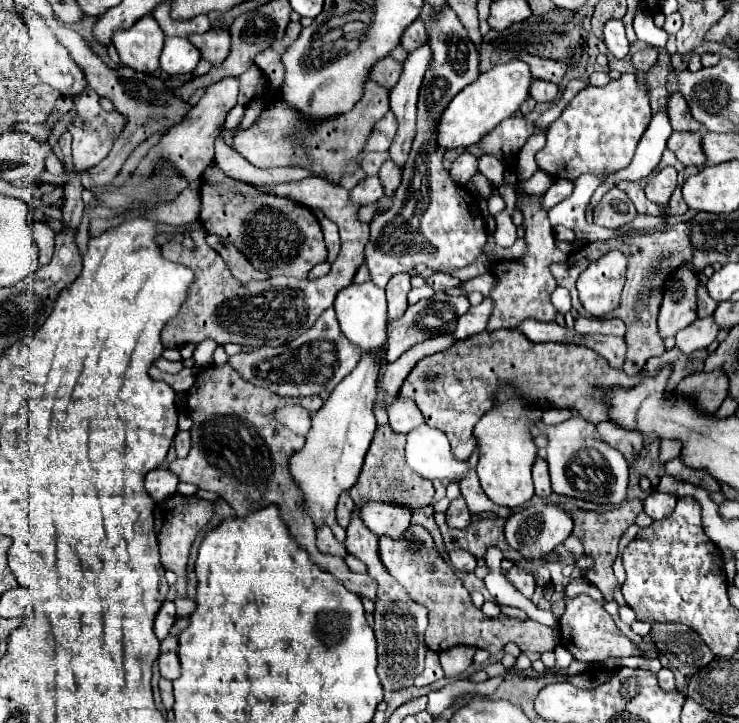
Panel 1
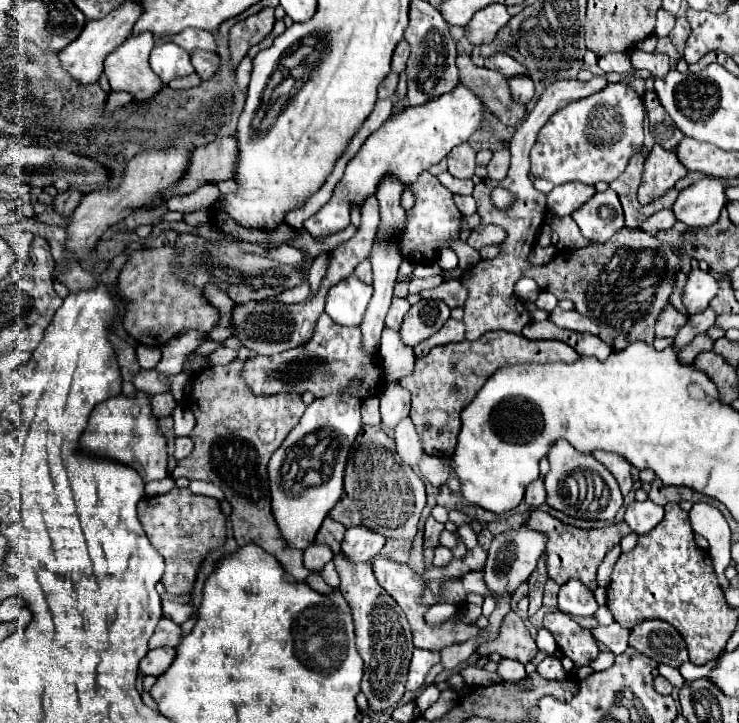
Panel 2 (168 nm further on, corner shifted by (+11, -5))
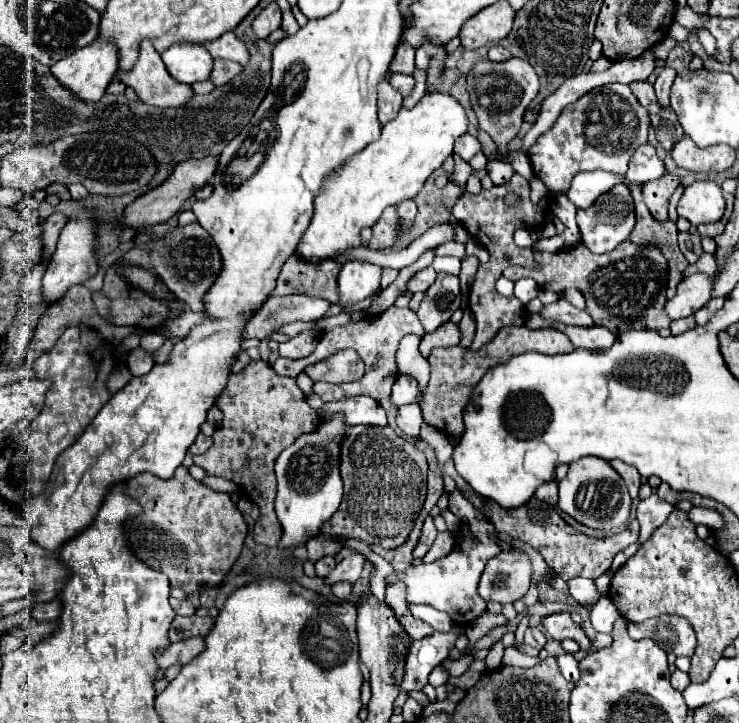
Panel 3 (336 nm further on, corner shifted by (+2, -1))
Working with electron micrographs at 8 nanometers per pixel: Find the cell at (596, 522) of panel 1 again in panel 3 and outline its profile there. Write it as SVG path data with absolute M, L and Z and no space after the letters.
M530 499L526 505L522 505L518 509L502 509L498 503L488 501L486 515L492 519L498 533L506 533L510 537L522 539L522 541L530 543L532 547L536 547L542 553L542 557L546 559L548 567L556 575L560 575L564 581L574 579L574 577L590 577L590 579L600 577L602 573L606 573L610 569L616 553L624 551L628 545L638 541L638 533L630 531L630 529L624 529L624 531L604 537L604 539L588 537L588 535L576 531L574 527L570 527L556 513L556 509L552 509L546 503L540 503L536 499Z

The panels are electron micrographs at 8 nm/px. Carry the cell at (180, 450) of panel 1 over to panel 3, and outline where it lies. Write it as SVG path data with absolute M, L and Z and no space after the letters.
M198 435L196 437L196 441L190 445L190 453L192 455L200 455L200 453L204 453L208 447L212 445L212 437L206 437L206 435Z

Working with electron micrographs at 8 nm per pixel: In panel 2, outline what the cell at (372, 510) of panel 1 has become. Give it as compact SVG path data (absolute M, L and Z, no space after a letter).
M349 527L341 543L341 555L351 563L369 561L385 545L385 537L375 531L365 531L365 527Z

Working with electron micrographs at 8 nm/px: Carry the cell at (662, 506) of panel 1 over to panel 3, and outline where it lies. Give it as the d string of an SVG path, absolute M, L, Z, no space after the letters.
M652 493L648 499L642 499L636 507L636 519L640 523L640 544L644 544L646 539L652 535L654 529L658 529L668 515L674 511L674 505L662 501L656 493Z

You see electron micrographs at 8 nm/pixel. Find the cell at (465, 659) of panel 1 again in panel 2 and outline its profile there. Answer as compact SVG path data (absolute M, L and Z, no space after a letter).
M519 527L517 531L505 531L501 535L497 535L489 547L489 555L487 555L487 563L483 567L483 577L485 577L485 585L487 589L495 595L495 611L489 615L489 625L473 639L465 641L465 643L457 643L457 645L449 645L441 651L441 663L445 669L455 669L459 663L467 661L479 645L487 643L487 641L493 641L499 633L499 627L501 627L501 621L505 617L505 613L509 611L509 603L511 603L511 597L515 593L515 589L525 583L529 579L529 575L533 573L539 557L543 555L543 549L545 549L545 537L539 533L539 531L529 531L527 527Z

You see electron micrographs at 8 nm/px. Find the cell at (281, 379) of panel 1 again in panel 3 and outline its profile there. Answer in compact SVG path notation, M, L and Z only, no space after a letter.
M388 307L384 313L376 315L376 317L366 317L358 323L348 323L348 325L342 325L342 327L334 327L330 331L324 331L324 335L320 337L316 349L312 351L312 355L308 357L302 357L302 359L284 359L284 357L278 357L274 363L272 363L272 369L278 373L278 375L286 375L286 377L296 377L302 369L306 369L308 365L314 365L334 353L338 353L340 349L354 349L360 359L366 363L366 373L360 381L356 383L348 383L348 385L330 385L330 383L316 383L314 385L314 393L330 403L330 401L340 401L342 397L356 397L356 395L368 395L372 399L388 399L390 397L390 389L394 385L394 379L398 377L398 369L396 369L396 361L394 361L394 353L396 353L396 347L398 347L398 341L408 335L408 333L414 333L414 335L424 335L424 329L416 317L416 313L410 309L410 307Z

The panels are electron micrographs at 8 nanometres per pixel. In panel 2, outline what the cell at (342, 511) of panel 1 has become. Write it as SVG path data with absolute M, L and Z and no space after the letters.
M329 517L325 519L325 523L321 525L317 537L315 537L315 543L325 543L329 545L329 549L333 553L339 553L339 545L341 545L341 539L345 535L345 527L341 527L339 523L333 523Z

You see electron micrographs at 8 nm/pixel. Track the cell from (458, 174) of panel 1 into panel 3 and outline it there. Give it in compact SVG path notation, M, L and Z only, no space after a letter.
M462 135L460 139L456 139L456 145L454 145L454 153L458 157L462 157L464 161L470 161L476 153L480 151L480 141L472 135Z

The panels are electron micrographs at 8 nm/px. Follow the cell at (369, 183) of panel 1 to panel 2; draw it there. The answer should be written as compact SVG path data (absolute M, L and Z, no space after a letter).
M459 85L457 89L453 89L451 93L445 93L445 95L439 95L435 99L429 99L427 103L423 105L417 105L417 107L405 107L405 111L401 113L393 113L383 125L381 129L377 129L365 143L363 147L357 151L357 155L347 163L345 167L345 173L341 177L341 181L337 183L335 191L331 199L313 215L305 221L305 229L313 235L313 237L327 237L327 235L333 235L341 229L345 229L350 224L350 215L353 205L361 207L371 195L375 195L379 183L385 179L385 177L393 177L397 179L401 185L411 185L417 181L417 177L421 175L421 171L427 171L431 165L437 165L443 157L447 157L447 153L455 147L455 145L461 145L465 143L473 131L479 127L481 123L481 117L483 117L483 111L485 107L481 105L481 99L475 97L469 89L465 89L463 85Z

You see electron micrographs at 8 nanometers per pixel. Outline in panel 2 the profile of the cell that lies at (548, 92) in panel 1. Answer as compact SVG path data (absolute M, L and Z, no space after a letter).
M515 75L507 79L509 83L509 91L511 91L511 99L515 103L523 103L527 105L533 99L533 81L529 79L529 75Z

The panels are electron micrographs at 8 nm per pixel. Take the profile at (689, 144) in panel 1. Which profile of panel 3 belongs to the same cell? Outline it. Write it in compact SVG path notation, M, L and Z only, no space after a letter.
M666 171L666 175L662 175L662 179L654 179L654 181L642 185L644 203L648 205L650 213L656 219L668 217L668 201L678 185L680 185L680 177L670 171Z

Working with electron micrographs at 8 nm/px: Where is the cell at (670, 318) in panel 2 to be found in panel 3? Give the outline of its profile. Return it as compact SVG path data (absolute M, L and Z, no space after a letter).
M686 317L686 319L672 321L672 325L670 325L670 331L672 331L672 335L678 335L678 333L684 333L684 331L688 331L688 329L694 329L694 327L696 327L696 321L694 321L694 317Z

